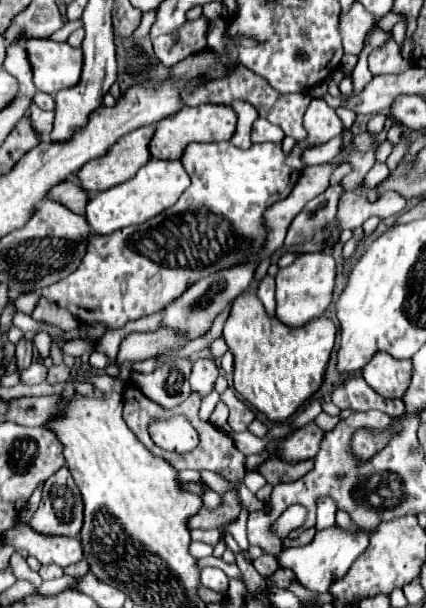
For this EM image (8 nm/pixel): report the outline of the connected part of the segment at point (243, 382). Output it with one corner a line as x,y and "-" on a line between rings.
241,294
233,302
223,328
223,340
233,354
233,386
237,394
269,420
287,420
319,390
335,344
335,332
335,324
325,316
313,318
303,326
287,326
281,320
267,316
255,294

